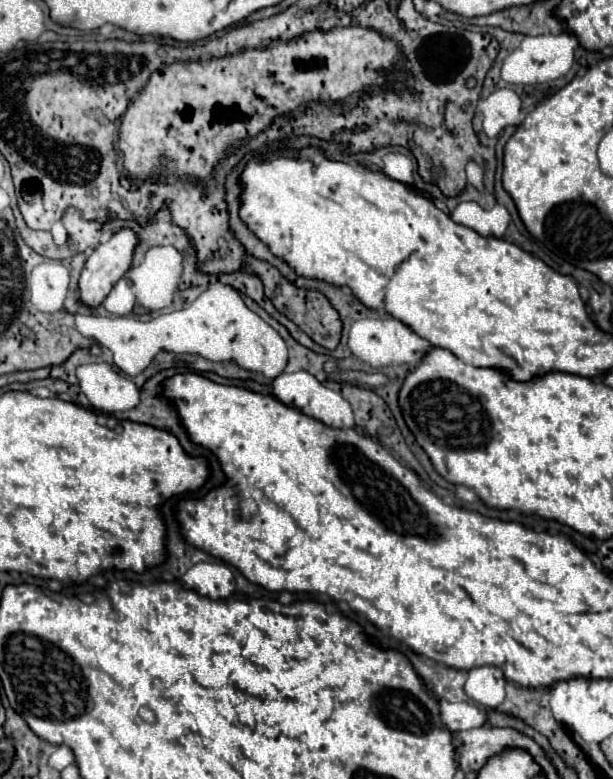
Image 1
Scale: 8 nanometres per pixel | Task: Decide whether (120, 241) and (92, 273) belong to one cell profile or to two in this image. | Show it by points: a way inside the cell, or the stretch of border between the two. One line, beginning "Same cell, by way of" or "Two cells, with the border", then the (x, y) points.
Same cell, by way of (115, 258), (95, 275)

